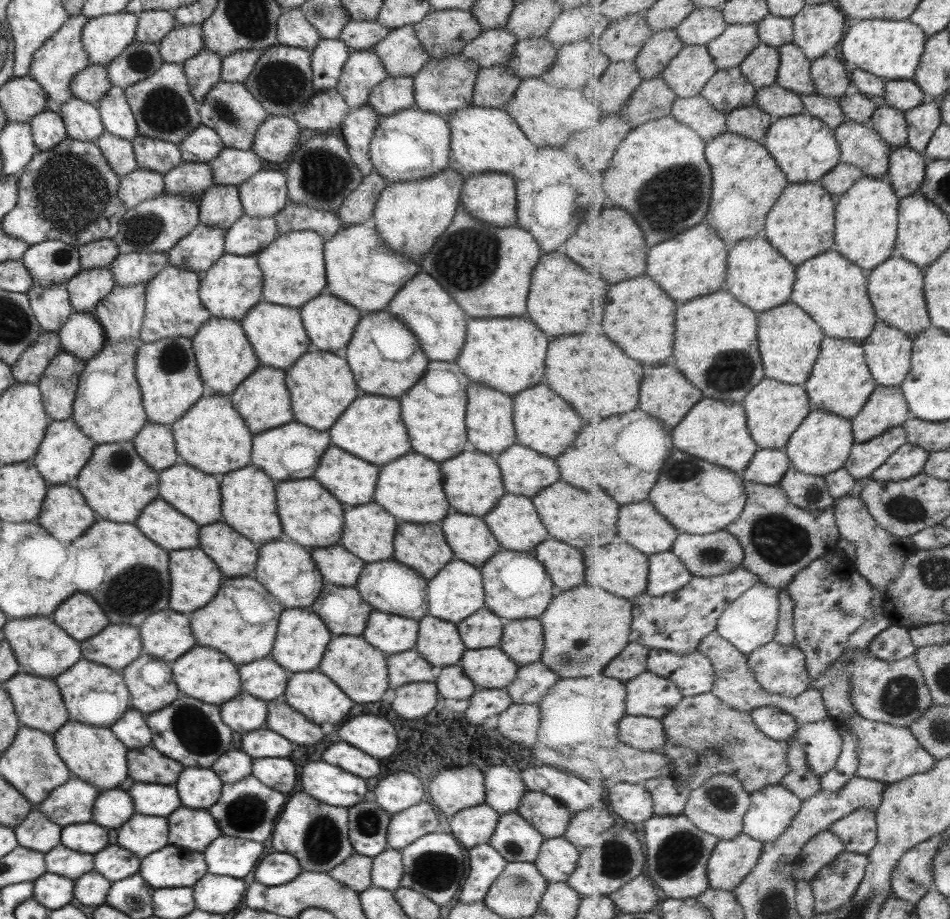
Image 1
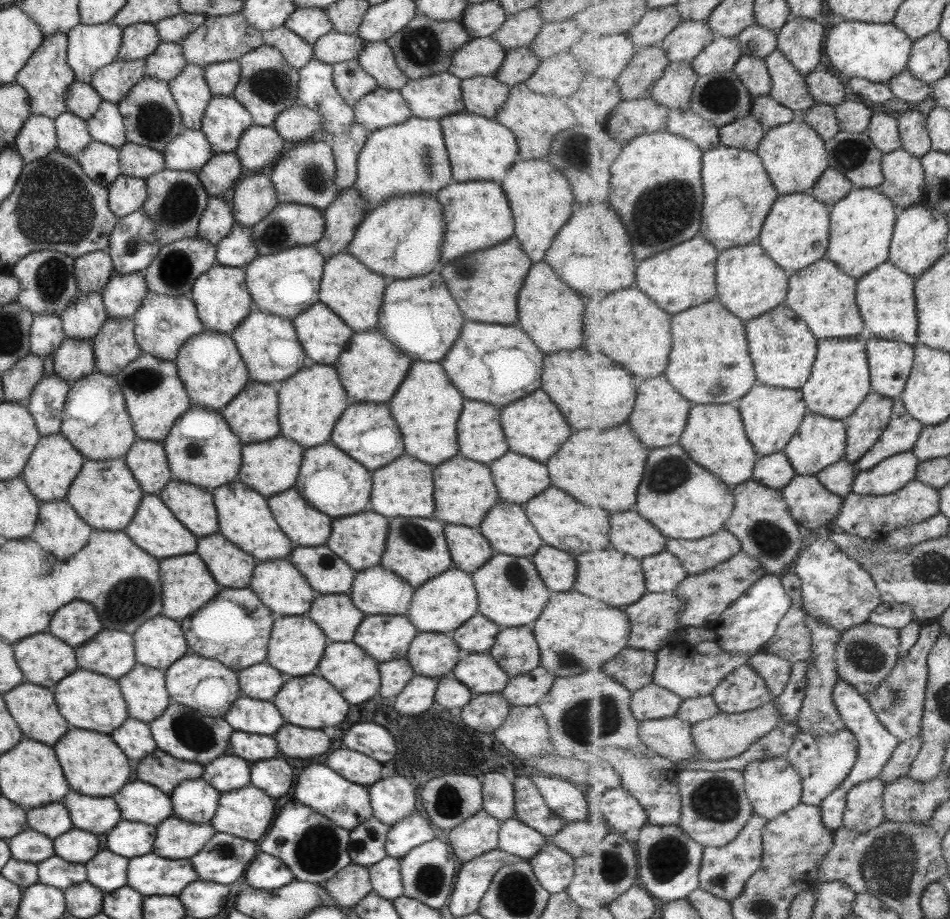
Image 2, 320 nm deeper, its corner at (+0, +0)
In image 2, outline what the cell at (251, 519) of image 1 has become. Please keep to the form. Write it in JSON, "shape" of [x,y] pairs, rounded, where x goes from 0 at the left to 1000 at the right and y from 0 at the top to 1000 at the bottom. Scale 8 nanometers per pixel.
{"shape":[[[249,520],[235,529],[221,533],[229,566],[229,580],[252,595],[258,603],[264,604],[271,612],[301,607],[309,595],[308,591],[298,583],[298,579],[287,568],[280,542],[258,529]]]}

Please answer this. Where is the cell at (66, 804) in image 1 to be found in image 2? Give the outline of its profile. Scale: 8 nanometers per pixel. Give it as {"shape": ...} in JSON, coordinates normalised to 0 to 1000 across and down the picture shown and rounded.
{"shape":[[[65,871],[25,882],[28,901],[57,913],[76,901],[73,885]]]}

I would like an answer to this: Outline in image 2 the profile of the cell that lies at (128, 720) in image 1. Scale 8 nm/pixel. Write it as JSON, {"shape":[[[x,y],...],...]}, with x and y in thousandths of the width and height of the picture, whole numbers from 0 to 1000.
{"shape":[[[137,780],[116,798],[115,802],[136,827],[144,830],[164,815],[156,788]]]}

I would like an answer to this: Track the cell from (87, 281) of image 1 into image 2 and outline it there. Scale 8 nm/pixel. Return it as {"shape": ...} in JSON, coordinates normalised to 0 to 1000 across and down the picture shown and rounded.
{"shape":[[[82,317],[68,337],[60,343],[68,367],[94,372],[113,348],[107,321],[104,318]]]}

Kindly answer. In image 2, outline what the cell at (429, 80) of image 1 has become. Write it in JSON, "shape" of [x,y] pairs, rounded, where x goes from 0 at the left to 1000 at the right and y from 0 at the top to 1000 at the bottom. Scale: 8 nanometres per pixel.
{"shape":[[[471,78],[429,86],[420,100],[434,127],[461,132],[488,122],[484,86]]]}

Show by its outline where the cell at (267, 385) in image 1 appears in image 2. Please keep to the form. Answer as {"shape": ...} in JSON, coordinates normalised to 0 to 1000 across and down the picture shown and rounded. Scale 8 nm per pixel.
{"shape":[[[261,416],[234,445],[233,453],[241,468],[254,480],[264,483],[293,474],[291,420]]]}

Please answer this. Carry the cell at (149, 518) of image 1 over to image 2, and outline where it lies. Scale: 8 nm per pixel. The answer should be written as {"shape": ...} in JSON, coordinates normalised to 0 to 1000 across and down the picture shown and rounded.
{"shape":[[[151,538],[144,555],[129,578],[140,589],[140,592],[165,609],[203,603],[206,598],[207,584],[193,575],[193,571],[163,538]]]}

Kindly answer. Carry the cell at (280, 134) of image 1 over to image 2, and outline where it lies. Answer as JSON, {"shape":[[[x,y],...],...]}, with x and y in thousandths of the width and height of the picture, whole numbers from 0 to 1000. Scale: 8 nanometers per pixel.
{"shape":[[[266,136],[254,146],[245,165],[255,183],[268,185],[287,178],[298,153],[286,138]]]}

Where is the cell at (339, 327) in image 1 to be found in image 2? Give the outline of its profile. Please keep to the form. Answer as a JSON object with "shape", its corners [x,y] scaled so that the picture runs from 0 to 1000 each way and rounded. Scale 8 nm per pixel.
{"shape":[[[336,328],[306,349],[321,387],[332,396],[349,397],[373,362]]]}

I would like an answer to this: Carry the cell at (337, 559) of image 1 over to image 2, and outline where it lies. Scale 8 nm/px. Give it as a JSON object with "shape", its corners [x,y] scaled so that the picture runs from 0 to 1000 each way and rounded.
{"shape":[[[342,593],[307,596],[303,610],[335,647],[366,647],[374,622]]]}

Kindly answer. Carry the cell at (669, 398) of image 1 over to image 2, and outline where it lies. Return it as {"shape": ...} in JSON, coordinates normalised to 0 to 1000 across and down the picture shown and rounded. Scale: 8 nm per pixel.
{"shape":[[[702,409],[683,411],[675,418],[675,427],[671,431],[668,448],[662,455],[662,461],[666,464],[671,474],[675,474],[679,483],[683,483],[683,487],[715,484],[731,441],[704,416]]]}

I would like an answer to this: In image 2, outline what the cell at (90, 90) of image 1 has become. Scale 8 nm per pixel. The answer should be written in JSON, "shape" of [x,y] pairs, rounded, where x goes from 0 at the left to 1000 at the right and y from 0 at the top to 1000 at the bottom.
{"shape":[[[78,87],[68,99],[67,113],[69,122],[89,133],[102,122],[105,112],[106,108],[104,108],[95,91]]]}

